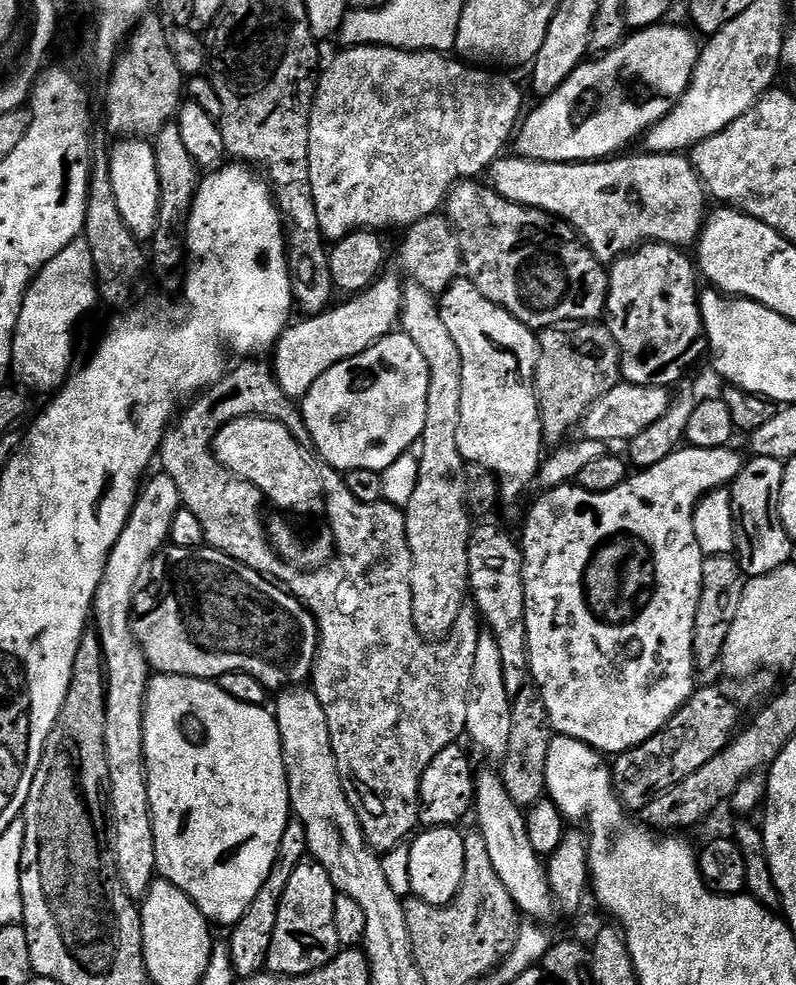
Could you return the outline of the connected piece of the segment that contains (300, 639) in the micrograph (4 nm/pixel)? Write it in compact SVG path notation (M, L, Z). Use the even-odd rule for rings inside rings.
M207 546L193 549L172 548L169 553L168 576L164 576L160 580L161 586L164 587L160 592L160 601L145 616L137 615L132 622L132 632L136 635L136 641L140 643L140 649L144 651L149 669L166 676L193 676L199 680L210 681L215 681L227 672L245 672L254 678L258 678L258 682L262 682L265 688L269 690L287 690L293 686L300 686L311 677L312 667L316 661L316 646L318 643L316 619L291 592L285 590L279 583L262 577L254 570L234 562L225 552L218 552L215 548Z

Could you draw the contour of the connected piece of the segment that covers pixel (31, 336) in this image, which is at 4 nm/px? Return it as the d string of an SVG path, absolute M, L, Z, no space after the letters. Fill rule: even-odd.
M78 239L62 254L50 258L46 266L32 280L32 285L28 288L27 294L22 302L22 310L18 314L16 323L16 333L12 339L12 367L11 375L16 376L16 380L21 384L21 389L29 388L32 392L55 393L63 388L64 381L68 379L73 371L72 355L76 352L76 327L80 324L80 319L98 304L98 289L96 287L96 271L94 262L90 258L90 250L83 239Z

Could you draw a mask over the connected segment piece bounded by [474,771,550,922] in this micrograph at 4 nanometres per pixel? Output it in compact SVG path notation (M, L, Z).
M495 771L484 772L475 777L476 796L474 799L475 827L486 838L486 847L494 865L498 878L502 878L502 886L510 890L510 898L517 909L524 912L525 917L536 922L544 922L548 916L548 900L550 904L550 889L542 871L542 856L530 846L528 822L525 813L506 794L506 786L500 781Z

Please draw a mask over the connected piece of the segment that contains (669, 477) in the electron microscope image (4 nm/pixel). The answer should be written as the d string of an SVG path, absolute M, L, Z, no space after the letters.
M680 446L676 451L672 452L662 462L649 468L637 471L635 474L629 475L627 480L623 480L618 486L614 486L614 490L606 490L605 492L591 492L585 488L577 486L575 483L564 484L560 488L547 489L536 500L536 505L528 512L528 521L524 524L524 540L522 539L522 551L524 554L524 618L526 620L526 642L528 643L528 670L530 673L531 683L534 685L540 701L546 706L546 714L548 715L549 725L557 736L569 736L583 744L589 744L601 754L619 754L637 748L642 742L646 742L654 734L658 734L658 730L662 730L670 722L670 718L674 718L674 714L678 714L678 710L692 696L698 687L698 681L695 676L698 675L696 659L694 658L694 622L698 614L698 602L702 594L702 566L706 557L702 554L702 550L698 546L698 538L694 538L694 510L696 505L700 503L700 497L715 492L717 488L723 488L731 485L739 472L744 468L745 457L739 456L735 452L735 447L727 448L694 448L691 446Z

